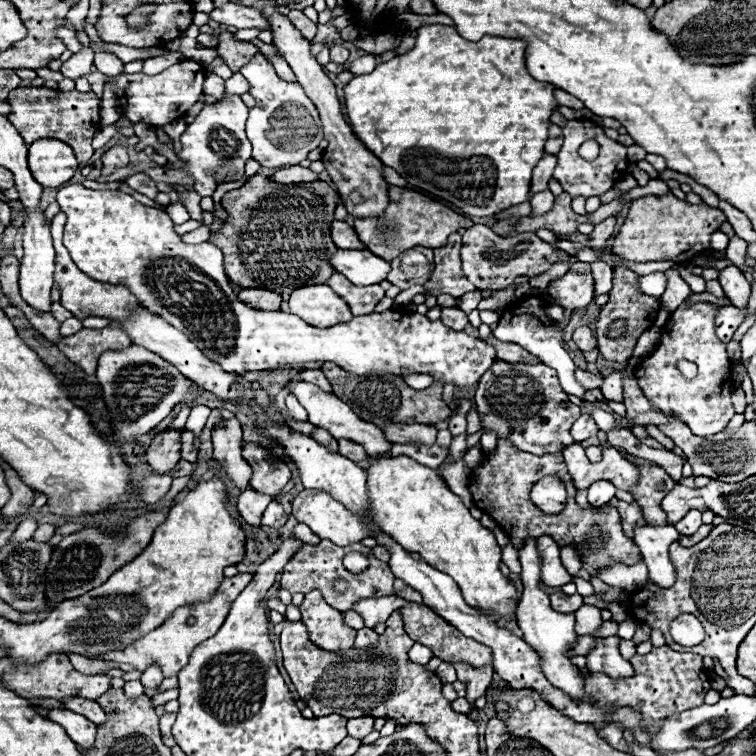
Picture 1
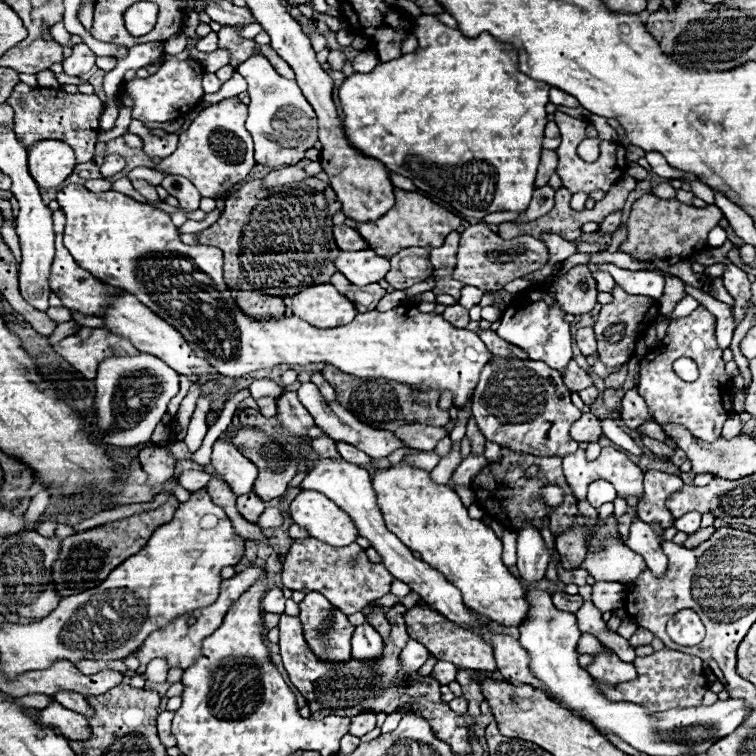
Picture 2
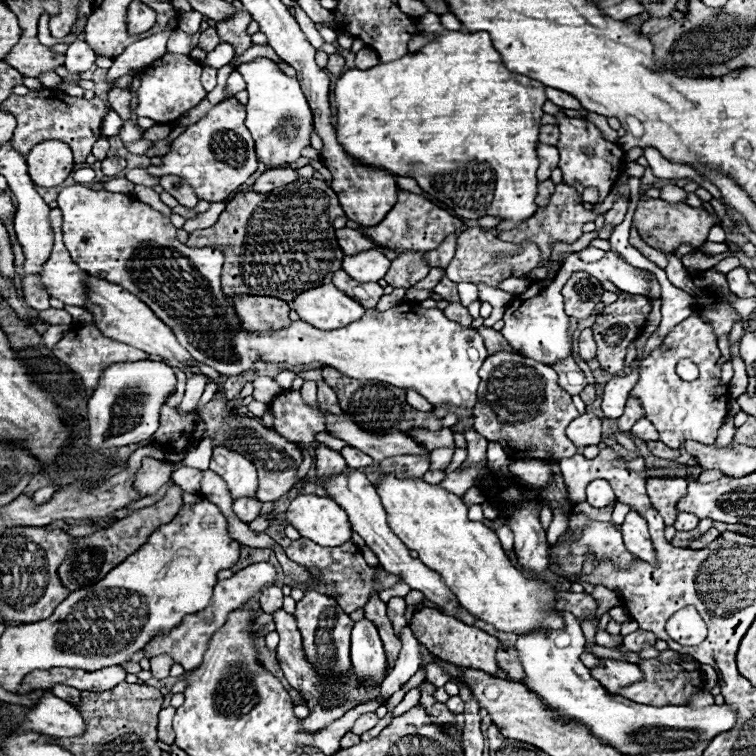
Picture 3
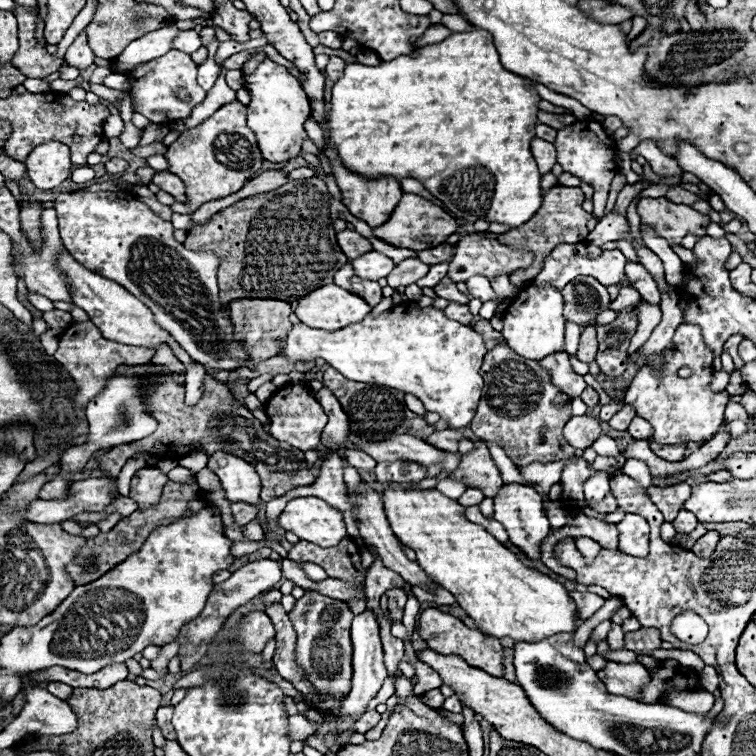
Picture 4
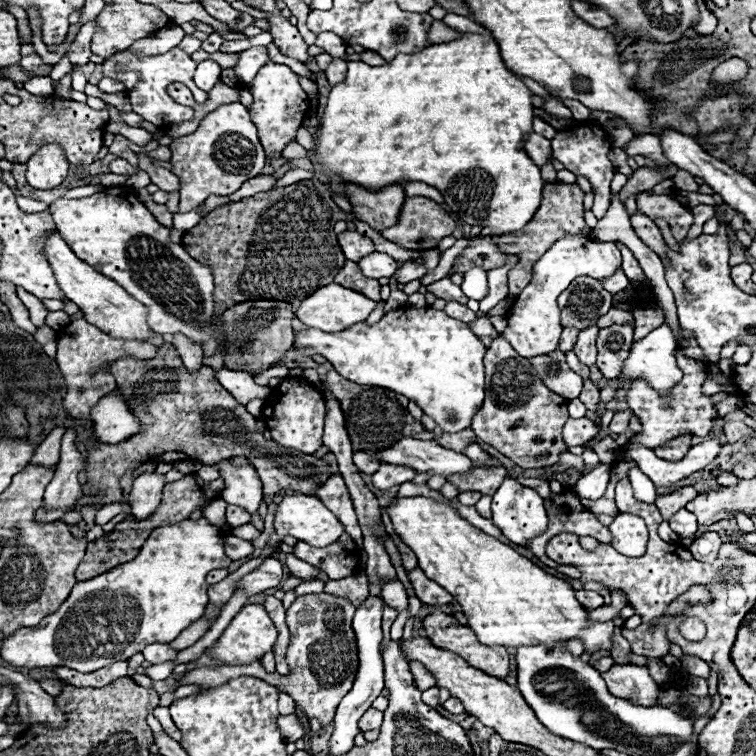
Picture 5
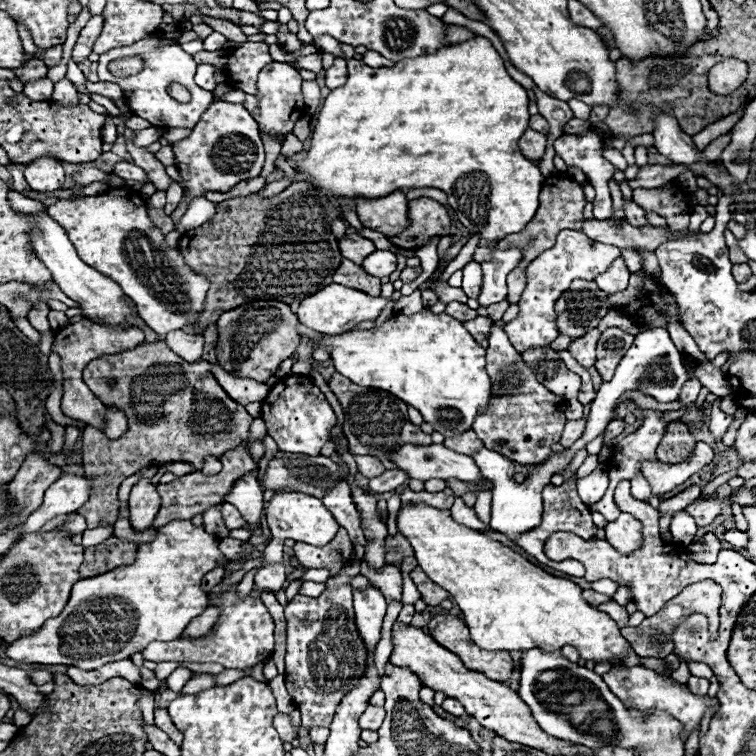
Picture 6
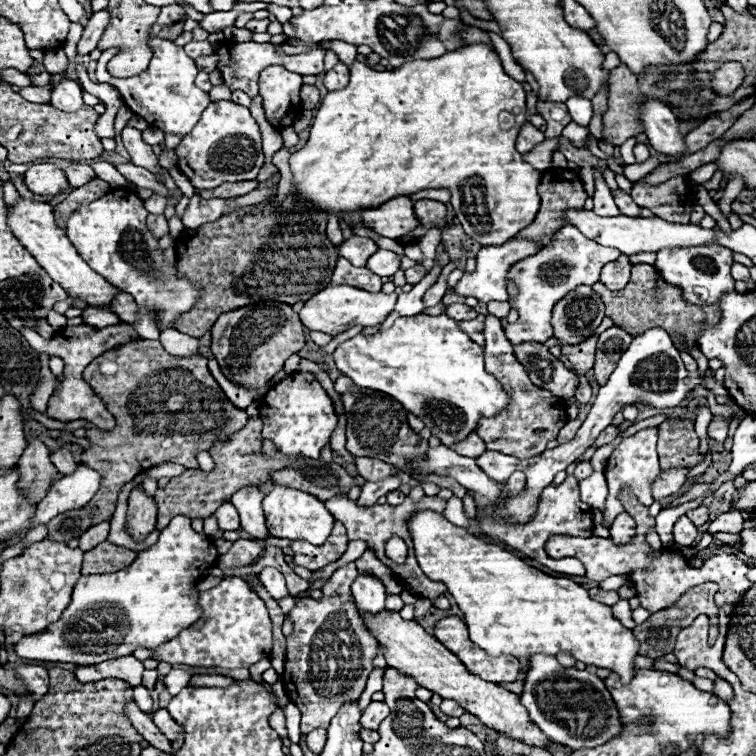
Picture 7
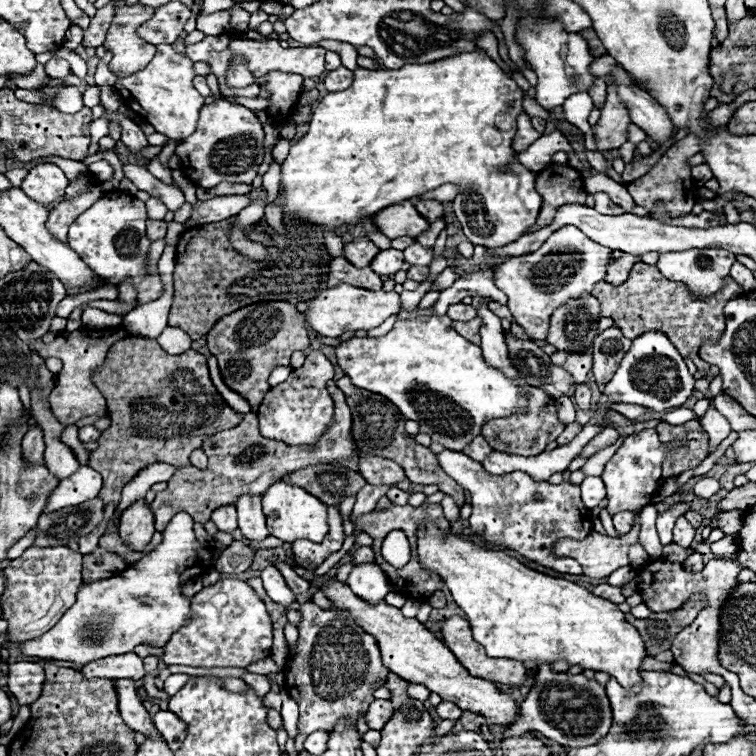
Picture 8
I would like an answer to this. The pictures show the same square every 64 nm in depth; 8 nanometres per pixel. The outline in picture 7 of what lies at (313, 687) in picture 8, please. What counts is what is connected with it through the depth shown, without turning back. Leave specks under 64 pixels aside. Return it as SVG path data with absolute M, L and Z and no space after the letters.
M348 562L324 584L324 596L320 600L296 598L296 606L286 616L294 630L288 636L284 686L290 686L286 688L286 694L302 712L302 734L308 734L314 728L328 728L344 702L358 700L366 688L370 672L374 670L372 660L376 656L378 642L362 626L358 610L354 608L350 594L354 576L358 576L356 564Z

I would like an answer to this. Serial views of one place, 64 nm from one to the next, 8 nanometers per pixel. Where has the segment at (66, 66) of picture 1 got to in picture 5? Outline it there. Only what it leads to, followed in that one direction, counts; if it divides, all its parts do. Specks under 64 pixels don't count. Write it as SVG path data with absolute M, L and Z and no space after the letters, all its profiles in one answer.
M88 22L80 28L80 32L76 34L76 40L72 42L70 50L68 50L68 58L74 66L84 66L90 62L90 40L92 40L92 34L94 34L94 28L96 28L96 22Z

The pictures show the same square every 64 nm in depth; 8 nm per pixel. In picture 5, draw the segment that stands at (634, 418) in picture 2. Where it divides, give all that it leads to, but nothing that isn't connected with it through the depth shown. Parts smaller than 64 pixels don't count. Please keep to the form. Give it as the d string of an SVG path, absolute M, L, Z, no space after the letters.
M618 410L618 412L614 412L614 418L610 422L610 432L614 432L614 434L624 432L628 428L630 418L632 418L632 410Z

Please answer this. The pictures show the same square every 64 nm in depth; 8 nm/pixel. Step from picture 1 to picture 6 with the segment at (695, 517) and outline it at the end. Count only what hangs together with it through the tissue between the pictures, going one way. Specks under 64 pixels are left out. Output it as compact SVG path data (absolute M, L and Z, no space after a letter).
M680 510L672 516L670 532L672 532L672 538L676 544L688 546L688 544L692 544L694 536L696 536L696 522L694 522L694 518L690 518L690 514L686 510Z

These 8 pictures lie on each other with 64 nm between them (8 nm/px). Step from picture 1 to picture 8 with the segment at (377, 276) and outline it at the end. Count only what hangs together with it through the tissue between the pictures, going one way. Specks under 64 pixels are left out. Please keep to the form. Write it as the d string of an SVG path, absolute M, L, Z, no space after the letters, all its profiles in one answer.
M380 250L378 256L374 256L370 268L374 268L374 272L378 272L380 276L392 276L396 274L404 264L404 254L400 250Z

